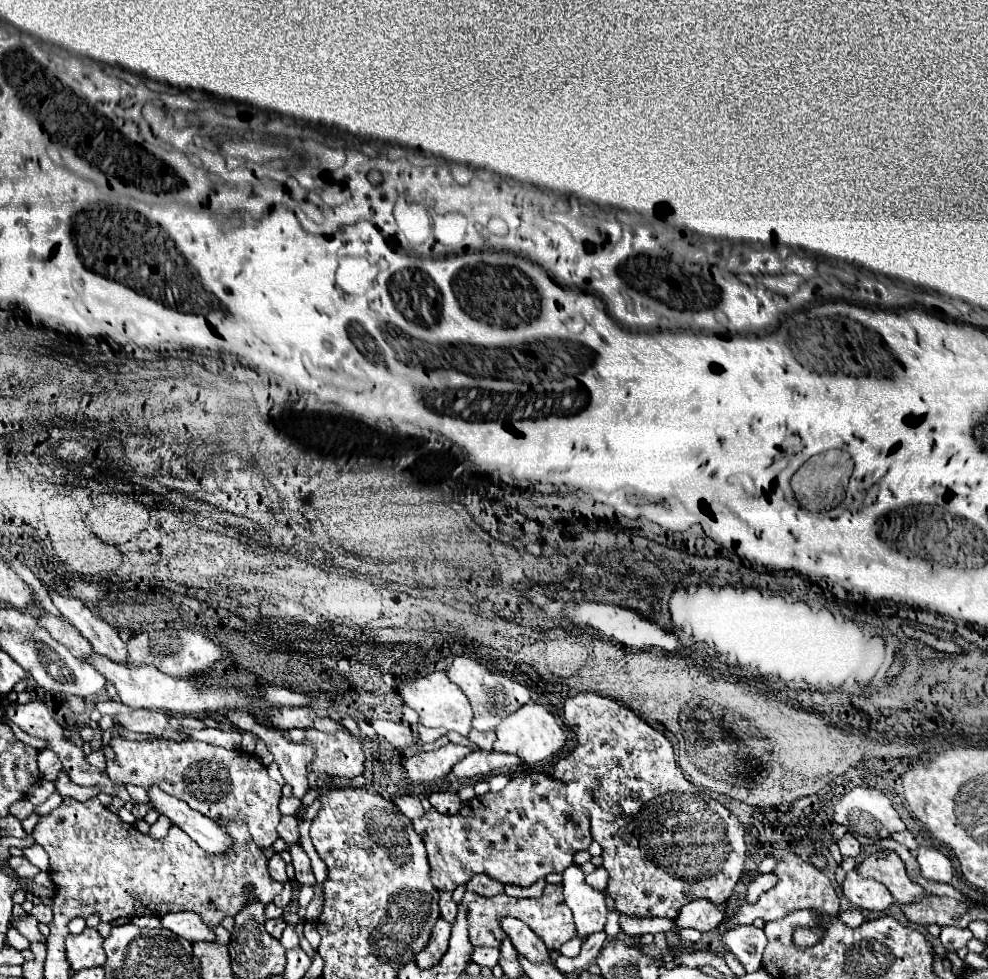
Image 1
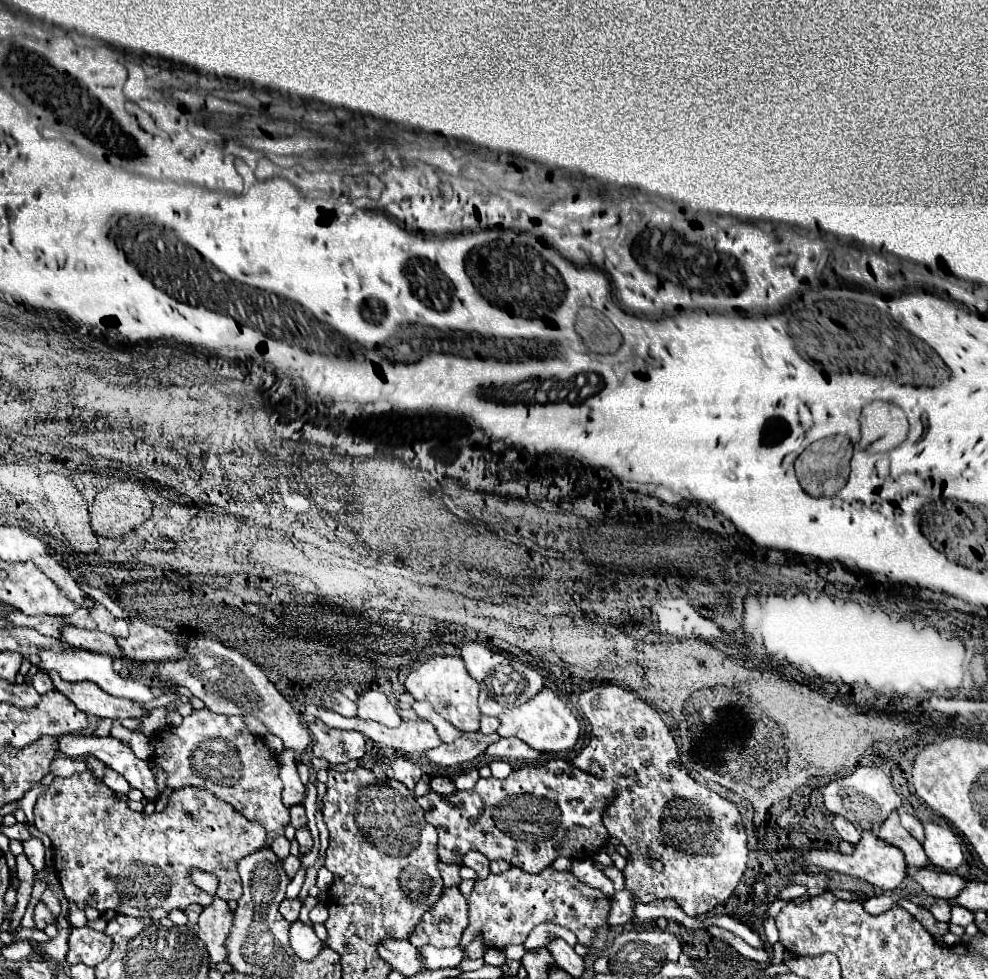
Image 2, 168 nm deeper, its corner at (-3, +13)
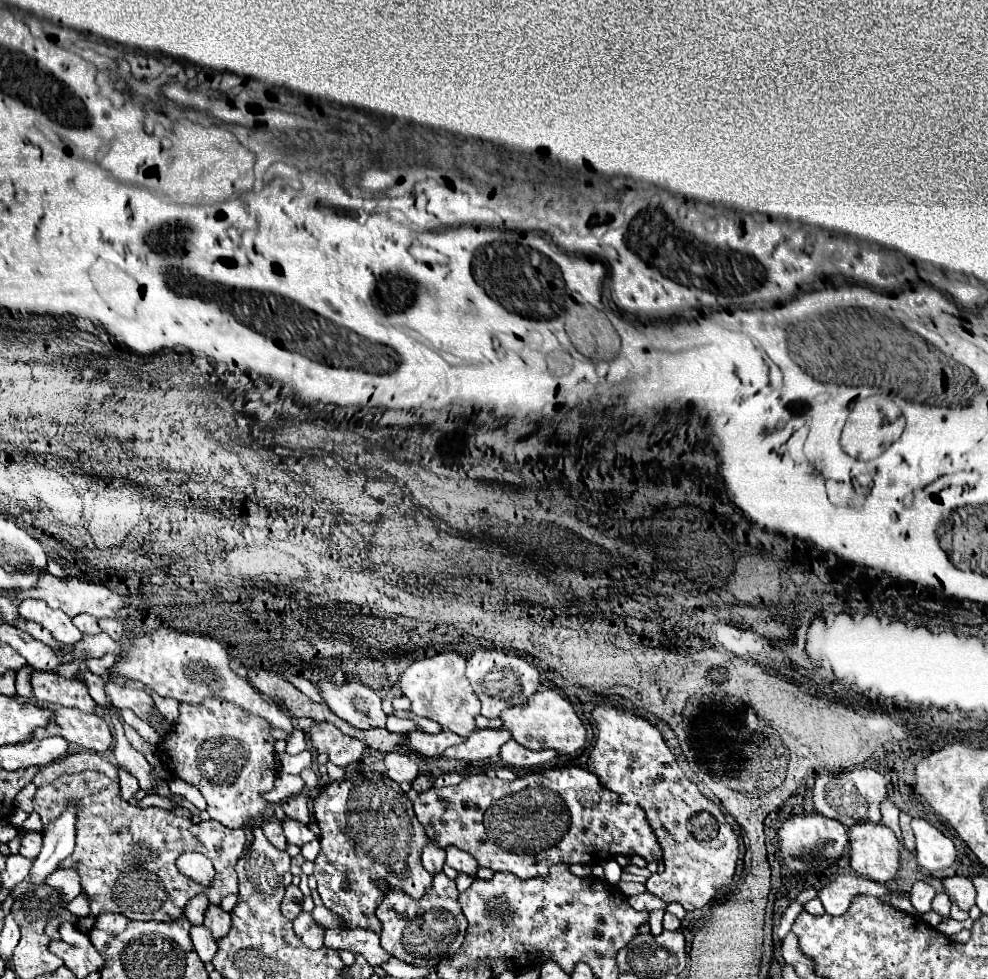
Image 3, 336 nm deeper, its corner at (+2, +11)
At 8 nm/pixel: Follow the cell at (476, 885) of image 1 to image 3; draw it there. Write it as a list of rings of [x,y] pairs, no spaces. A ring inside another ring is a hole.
[[[447,846],[445,852],[447,852],[447,860],[445,860],[445,862],[447,862],[451,868],[455,868],[457,872],[465,872],[465,874],[469,874],[469,876],[475,876],[475,872],[477,872],[477,860],[473,860],[473,856],[461,852],[461,850],[455,848],[455,846]]]

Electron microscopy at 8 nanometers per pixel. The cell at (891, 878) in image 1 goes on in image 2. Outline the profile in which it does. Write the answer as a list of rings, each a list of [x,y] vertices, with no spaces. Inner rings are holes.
[[[916,868],[912,870],[912,878],[924,888],[924,892],[944,900],[954,898],[954,894],[958,894],[958,890],[962,890],[962,886],[966,884],[966,880],[958,874],[948,874],[932,868]]]

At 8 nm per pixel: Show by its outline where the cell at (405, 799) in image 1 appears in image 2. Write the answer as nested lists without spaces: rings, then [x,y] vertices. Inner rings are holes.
[[[398,758],[398,760],[394,760],[392,770],[394,770],[394,778],[398,782],[402,782],[410,790],[410,794],[414,794],[414,786],[422,776],[420,766],[416,766],[416,764],[412,764],[412,762],[404,760],[404,758]]]

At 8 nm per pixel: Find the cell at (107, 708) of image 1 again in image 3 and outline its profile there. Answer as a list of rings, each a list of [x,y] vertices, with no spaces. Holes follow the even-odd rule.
[[[35,670],[31,676],[31,686],[33,686],[35,700],[39,700],[39,702],[77,708],[85,714],[95,712],[95,702],[87,694],[87,686],[75,678],[69,680],[59,674]]]

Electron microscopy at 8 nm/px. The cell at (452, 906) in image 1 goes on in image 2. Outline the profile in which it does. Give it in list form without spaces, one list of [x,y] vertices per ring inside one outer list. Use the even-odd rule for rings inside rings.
[[[438,864],[438,870],[442,874],[442,880],[444,880],[444,888],[452,888],[452,886],[460,886],[462,878],[458,874],[458,868],[460,866],[448,866],[448,864]]]

